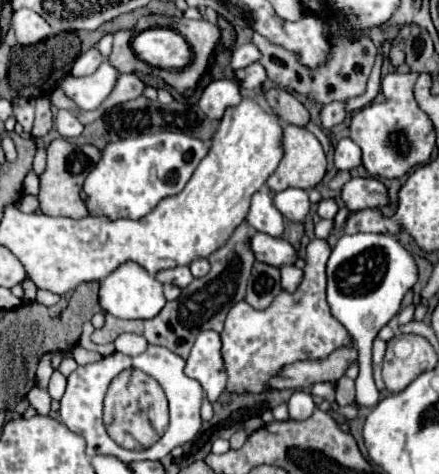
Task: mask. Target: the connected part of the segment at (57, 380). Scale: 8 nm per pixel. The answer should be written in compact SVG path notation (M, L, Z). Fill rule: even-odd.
M55 371L53 375L51 375L51 381L49 381L49 395L53 397L53 399L61 399L63 397L63 393L65 393L65 385L67 385L67 379L59 373L59 371Z

